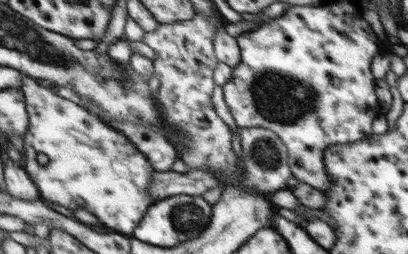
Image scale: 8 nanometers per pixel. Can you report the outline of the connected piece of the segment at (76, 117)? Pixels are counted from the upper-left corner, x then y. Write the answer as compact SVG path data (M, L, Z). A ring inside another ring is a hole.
M23 75L21 91L26 98L26 110L30 113L30 129L22 136L24 145L23 167L37 185L43 201L59 204L66 209L87 209L95 215L108 231L131 234L152 205L151 184L155 174L154 167L123 132L106 124L101 117L91 113L80 105L53 94L49 88L43 88L39 82Z

